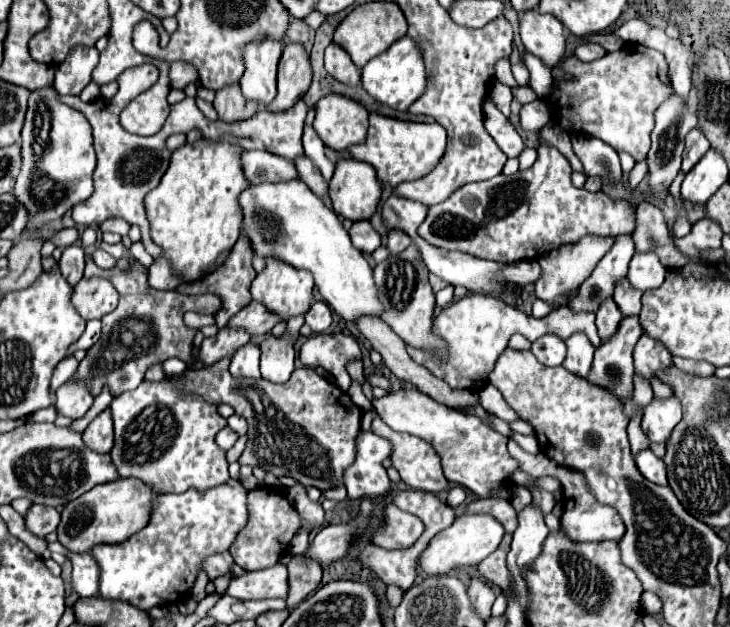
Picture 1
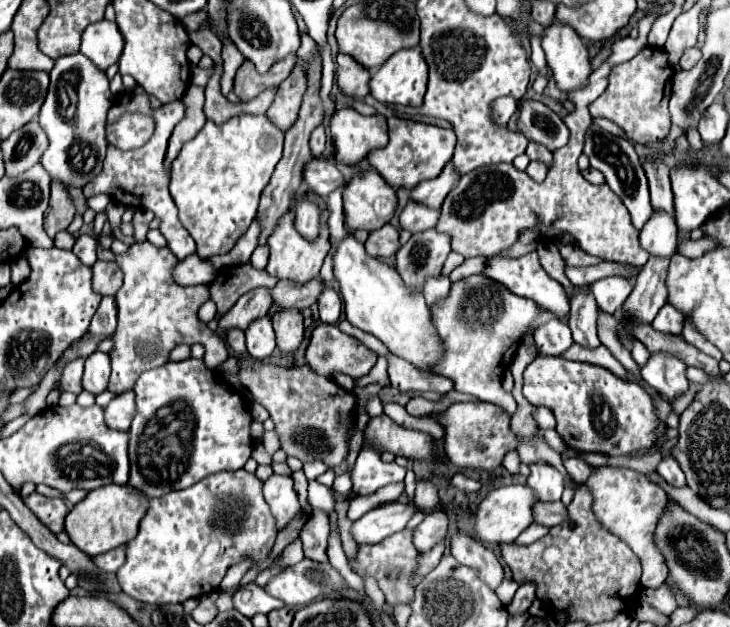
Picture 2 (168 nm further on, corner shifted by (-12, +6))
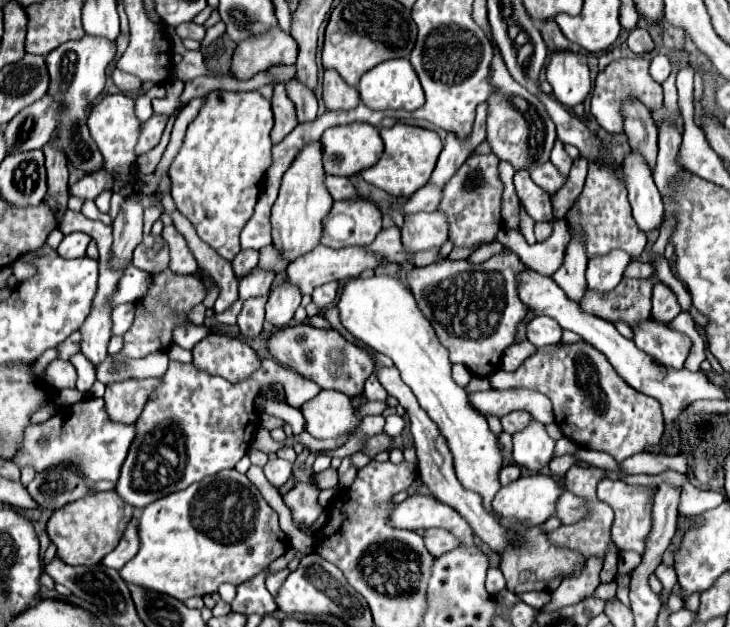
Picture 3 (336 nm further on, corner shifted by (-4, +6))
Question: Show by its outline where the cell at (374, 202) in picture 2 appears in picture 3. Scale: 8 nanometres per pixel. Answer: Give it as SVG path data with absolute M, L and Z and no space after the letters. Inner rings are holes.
M360 196L358 200L334 202L324 220L322 244L330 248L366 246L382 230L382 212L374 202Z

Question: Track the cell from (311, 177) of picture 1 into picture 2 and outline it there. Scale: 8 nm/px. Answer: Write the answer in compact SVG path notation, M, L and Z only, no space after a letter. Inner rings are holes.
M318 126L312 136L310 136L310 150L314 156L320 156L324 152L324 144L326 144L326 136L324 136L324 126Z

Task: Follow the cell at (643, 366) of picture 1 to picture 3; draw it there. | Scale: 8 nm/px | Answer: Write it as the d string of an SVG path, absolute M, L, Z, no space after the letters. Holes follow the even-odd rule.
M658 282L652 290L652 318L656 322L668 324L678 314L680 314L680 306L674 292Z

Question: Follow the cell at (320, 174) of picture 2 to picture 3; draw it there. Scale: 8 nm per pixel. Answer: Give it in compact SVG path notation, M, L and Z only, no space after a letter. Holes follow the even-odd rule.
M326 174L324 176L324 184L326 184L326 190L330 192L330 196L334 200L352 200L358 196L356 188L350 184L348 178L344 176L332 176L332 174Z

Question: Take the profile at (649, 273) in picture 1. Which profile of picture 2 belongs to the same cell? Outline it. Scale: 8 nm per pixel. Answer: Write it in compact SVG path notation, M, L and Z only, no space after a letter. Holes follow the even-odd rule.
M660 210L652 212L652 218L640 230L640 244L648 250L650 256L670 256L676 252L678 244L678 228L670 214L660 214Z

